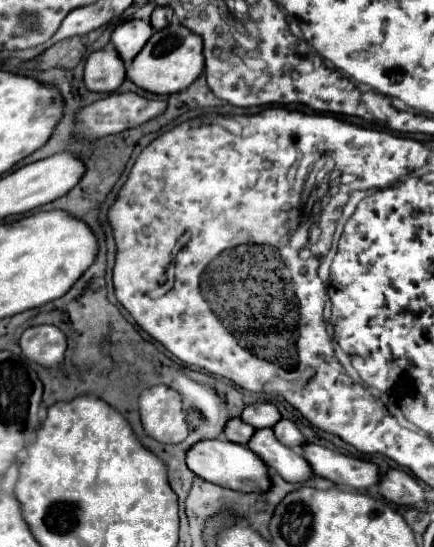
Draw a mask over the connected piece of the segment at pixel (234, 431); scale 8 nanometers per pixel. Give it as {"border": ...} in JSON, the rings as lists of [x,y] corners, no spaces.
{"border":[[[232,418],[228,420],[226,428],[224,428],[224,434],[230,442],[236,442],[236,444],[248,444],[250,438],[254,436],[254,428],[250,428],[250,424],[244,424],[240,418]]]}

